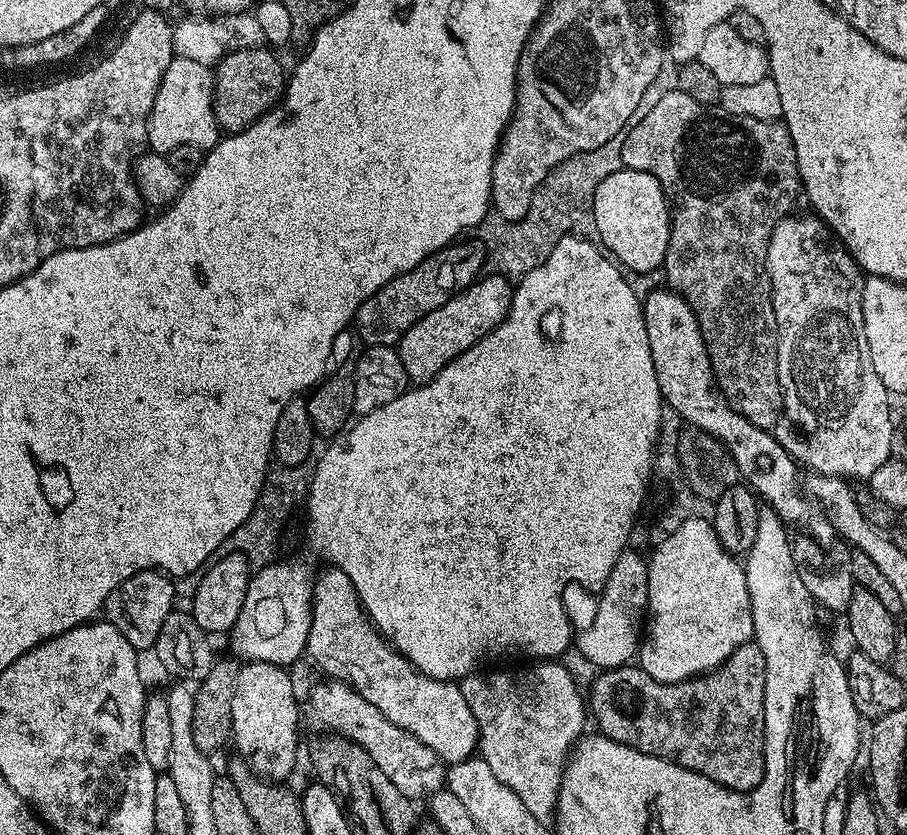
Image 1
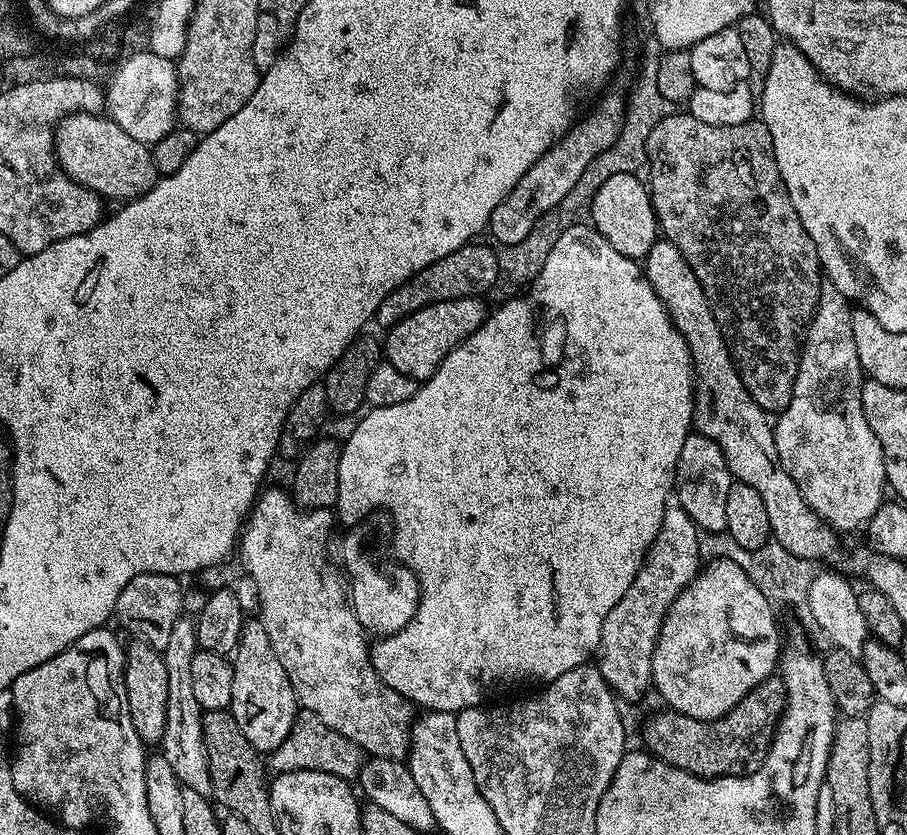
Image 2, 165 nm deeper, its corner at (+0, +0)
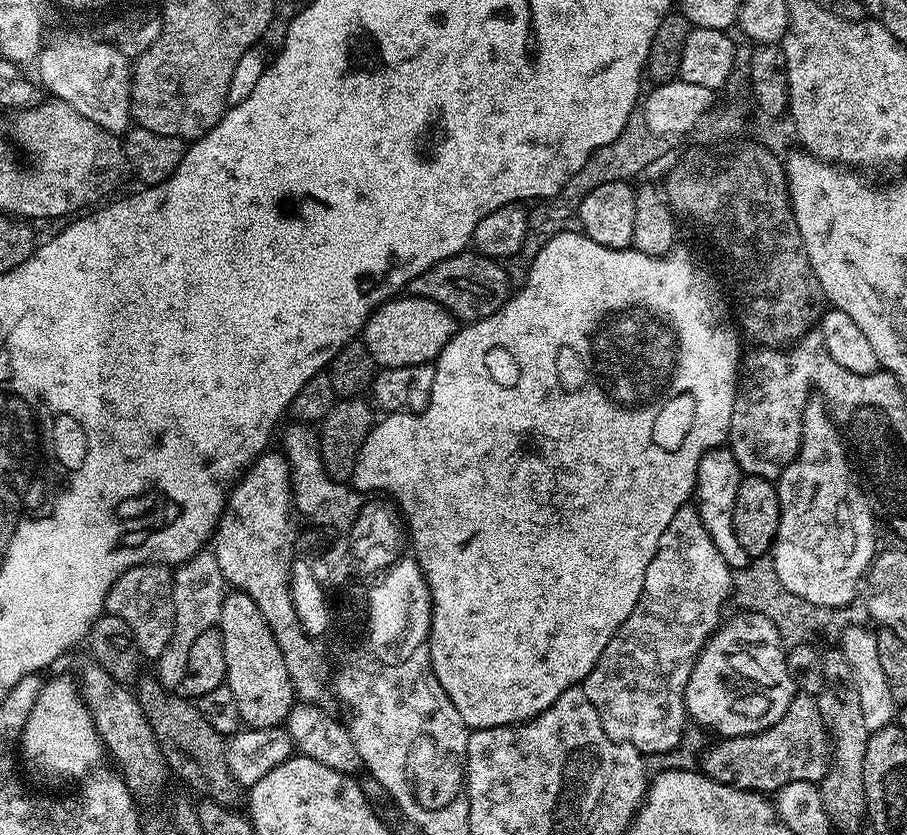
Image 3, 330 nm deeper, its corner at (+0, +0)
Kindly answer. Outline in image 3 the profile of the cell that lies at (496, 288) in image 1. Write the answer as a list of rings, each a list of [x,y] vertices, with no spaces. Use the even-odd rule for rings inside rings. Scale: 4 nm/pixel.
[[[404,294],[399,298],[388,299],[369,316],[364,323],[362,339],[380,368],[394,366],[413,368],[419,364],[432,364],[442,349],[452,341],[457,331],[456,317],[442,306],[438,306],[438,302]]]

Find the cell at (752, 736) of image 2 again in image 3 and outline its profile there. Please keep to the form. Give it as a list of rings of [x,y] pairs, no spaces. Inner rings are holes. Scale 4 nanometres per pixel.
[[[798,694],[790,702],[786,714],[761,732],[749,736],[729,736],[715,741],[704,752],[699,771],[714,782],[747,792],[774,794],[790,782],[810,782],[819,785],[832,762],[832,741],[828,727],[822,722],[815,699]]]

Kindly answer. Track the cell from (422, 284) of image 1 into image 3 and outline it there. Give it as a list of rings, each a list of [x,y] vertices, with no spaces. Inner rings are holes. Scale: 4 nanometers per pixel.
[[[465,250],[430,266],[430,270],[422,270],[418,278],[408,283],[407,291],[413,296],[421,296],[430,302],[438,302],[438,306],[445,308],[449,314],[460,322],[481,320],[498,311],[507,301],[510,295],[509,269],[499,260],[491,256],[483,256],[475,250]]]

